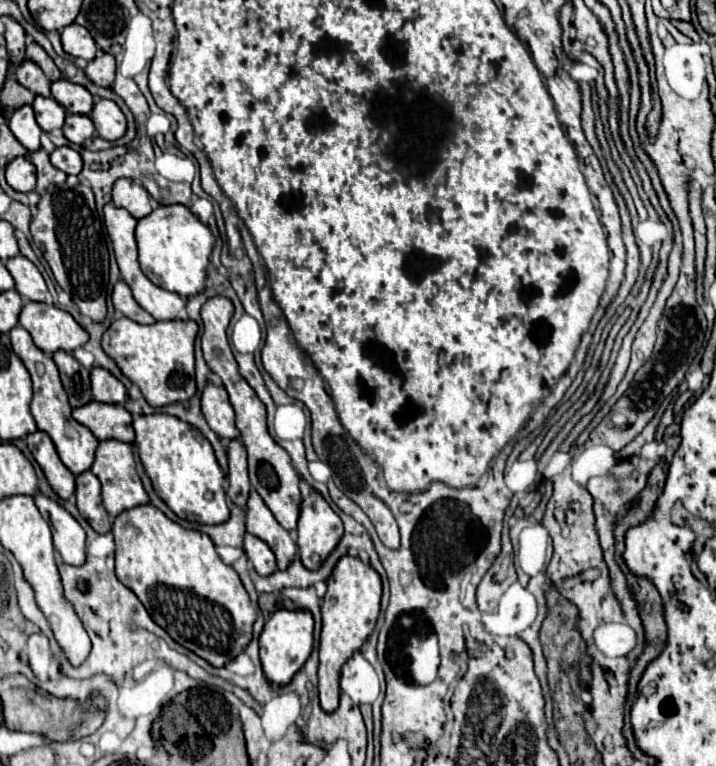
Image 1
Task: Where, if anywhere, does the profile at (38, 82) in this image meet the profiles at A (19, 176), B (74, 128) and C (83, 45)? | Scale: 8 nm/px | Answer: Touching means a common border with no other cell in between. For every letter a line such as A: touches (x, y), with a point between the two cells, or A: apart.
A: apart
B: apart
C: apart

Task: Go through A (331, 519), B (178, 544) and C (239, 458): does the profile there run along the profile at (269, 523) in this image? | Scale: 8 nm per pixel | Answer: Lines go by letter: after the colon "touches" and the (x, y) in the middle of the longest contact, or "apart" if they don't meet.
A: touches (296, 546)
B: apart
C: touches (248, 499)

